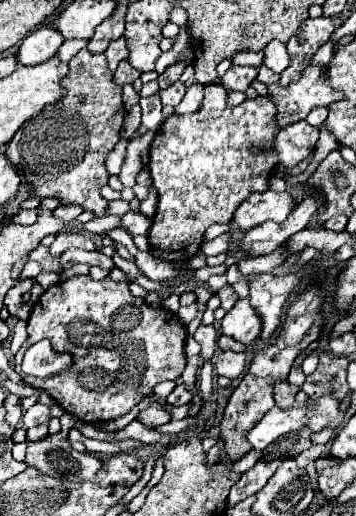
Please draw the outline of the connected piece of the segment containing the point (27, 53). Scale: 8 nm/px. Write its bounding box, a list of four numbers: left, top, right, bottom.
[16,27,64,65]

